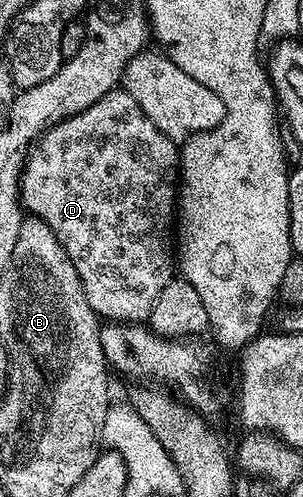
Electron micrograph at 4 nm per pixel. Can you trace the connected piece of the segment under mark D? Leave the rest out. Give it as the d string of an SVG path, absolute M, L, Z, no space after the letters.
M125 90L104 94L100 102L47 128L26 154L20 181L20 204L31 217L43 220L62 244L99 317L110 322L146 322L160 290L176 268L172 217L176 212L176 181L180 148L169 140Z

